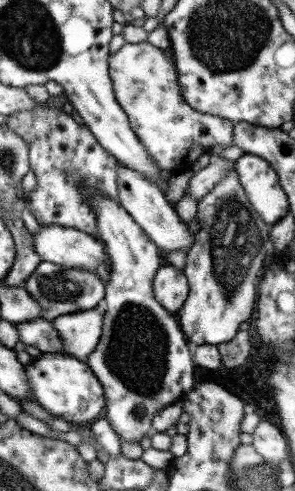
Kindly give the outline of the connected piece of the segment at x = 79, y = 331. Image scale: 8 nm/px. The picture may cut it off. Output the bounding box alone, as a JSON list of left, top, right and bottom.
[52,309,103,363]

